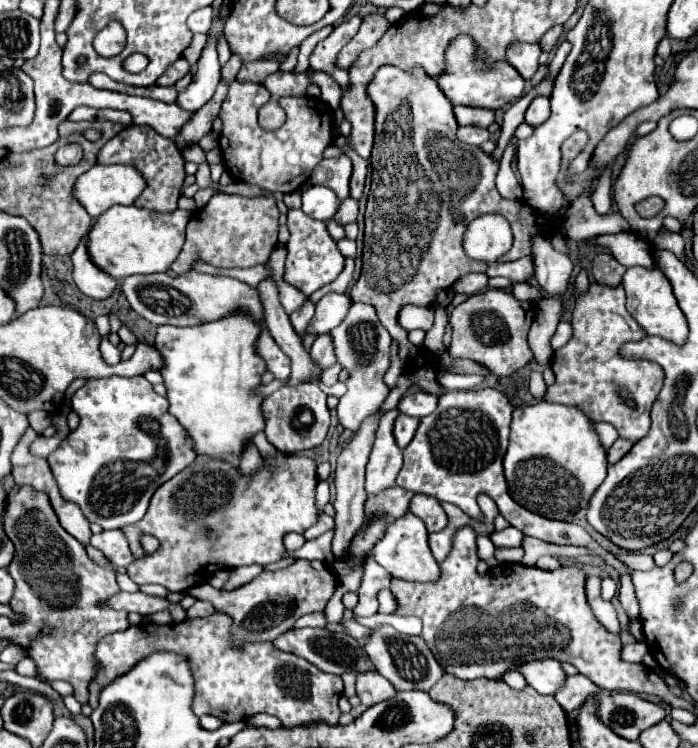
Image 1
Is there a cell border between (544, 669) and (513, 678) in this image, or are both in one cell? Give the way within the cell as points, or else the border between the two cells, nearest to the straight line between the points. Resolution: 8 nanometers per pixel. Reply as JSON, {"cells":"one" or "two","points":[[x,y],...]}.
{"cells":"two","points":[[517,669],[517,672],[519,672],[521,676],[525,677],[526,683],[528,685]]}

